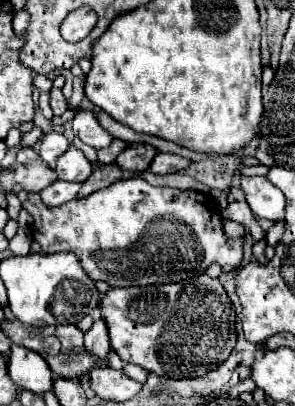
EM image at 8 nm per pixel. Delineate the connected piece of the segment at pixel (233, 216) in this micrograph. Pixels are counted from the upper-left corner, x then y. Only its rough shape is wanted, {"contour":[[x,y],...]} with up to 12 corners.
{"contour":[[228,204],[222,216],[246,228],[254,240],[264,236],[264,230],[254,220],[246,204]]}

